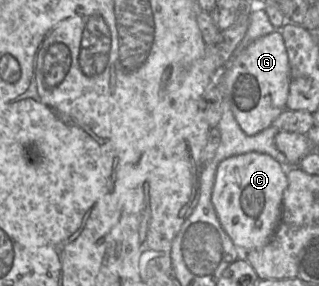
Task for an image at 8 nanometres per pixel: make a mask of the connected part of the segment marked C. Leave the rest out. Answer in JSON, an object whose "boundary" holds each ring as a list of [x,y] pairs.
{"boundary":[[[249,152],[219,163],[212,204],[224,231],[242,252],[259,249],[269,242],[281,220],[283,193],[287,186],[286,167],[270,155]]]}

